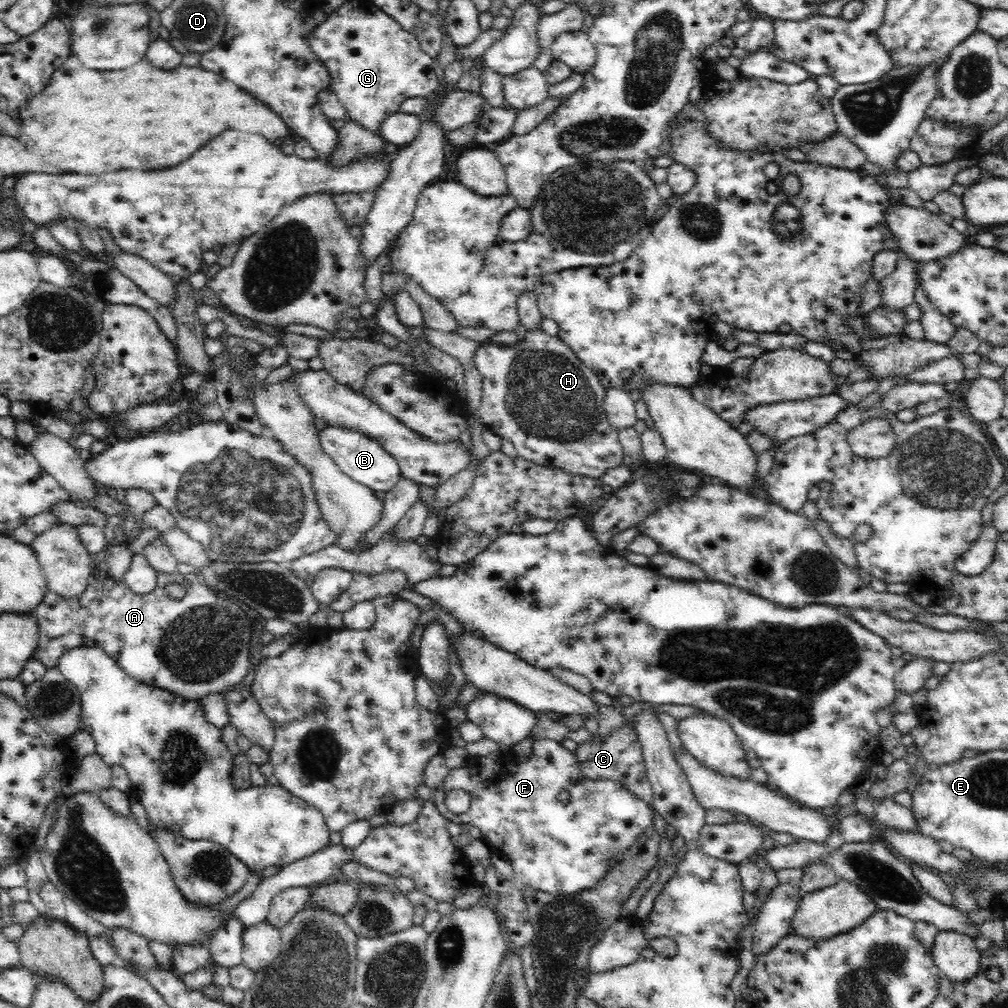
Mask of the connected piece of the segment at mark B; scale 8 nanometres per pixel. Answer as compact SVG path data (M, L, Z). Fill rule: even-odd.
M326 426L320 432L318 439L323 453L330 457L330 460L340 469L340 472L373 491L388 492L402 478L395 458L390 456L378 442L367 436Z

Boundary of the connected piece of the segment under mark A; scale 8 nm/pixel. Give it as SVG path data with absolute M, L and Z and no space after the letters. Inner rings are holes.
M178 571L157 572L157 590L146 595L134 595L119 583L114 583L109 573L102 572L97 580L90 576L85 594L80 601L64 600L47 592L32 614L39 625L39 644L33 658L42 663L43 670L56 668L58 659L74 648L88 647L101 649L107 656L117 661L124 672L150 686L169 690L180 697L204 698L210 693L220 693L233 687L248 674L252 668L249 647L252 643L252 624L247 614L227 596L215 593L205 582L187 582ZM174 582L188 584L190 593L185 600L168 600L164 587Z

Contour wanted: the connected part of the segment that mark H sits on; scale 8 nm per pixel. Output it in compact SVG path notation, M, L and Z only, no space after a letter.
M542 330L522 332L514 346L492 344L478 348L474 362L484 377L479 408L482 420L488 430L507 440L520 458L543 467L559 468L592 478L622 462L625 454L619 443L619 432L612 430L602 407L607 388L558 336L550 336Z

